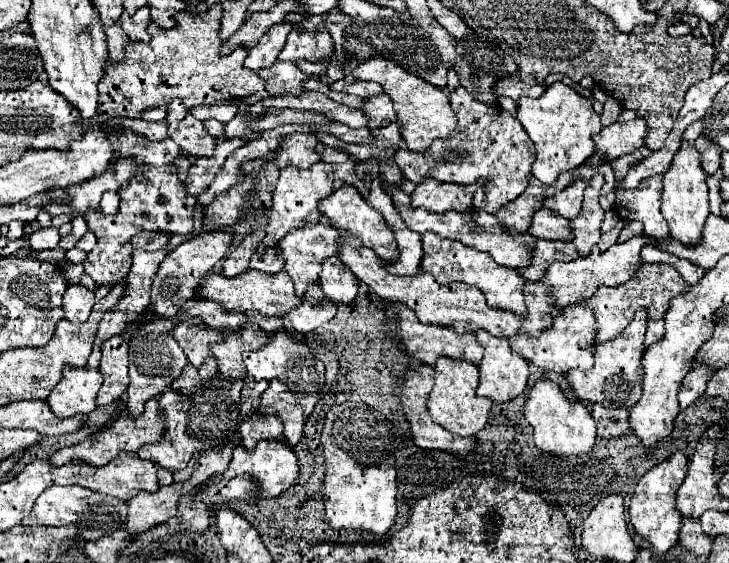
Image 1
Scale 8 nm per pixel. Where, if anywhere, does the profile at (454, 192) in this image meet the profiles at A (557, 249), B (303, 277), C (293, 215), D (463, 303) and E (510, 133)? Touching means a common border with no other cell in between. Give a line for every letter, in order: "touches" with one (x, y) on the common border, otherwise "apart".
A: apart
B: apart
C: apart
D: apart
E: touches (454, 182)

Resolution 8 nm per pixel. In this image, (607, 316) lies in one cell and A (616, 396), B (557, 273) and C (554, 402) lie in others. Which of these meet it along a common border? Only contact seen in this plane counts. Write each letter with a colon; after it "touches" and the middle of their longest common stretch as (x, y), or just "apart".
A: touches (628, 324)
B: touches (610, 285)
C: apart

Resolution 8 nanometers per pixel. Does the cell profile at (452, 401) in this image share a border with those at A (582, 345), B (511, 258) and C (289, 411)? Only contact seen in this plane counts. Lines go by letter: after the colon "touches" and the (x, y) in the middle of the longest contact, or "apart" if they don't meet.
A: apart
B: apart
C: apart

